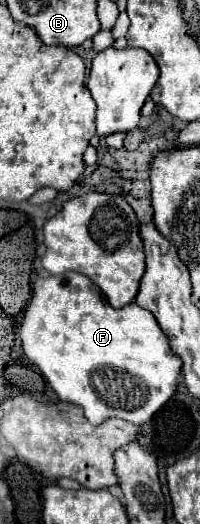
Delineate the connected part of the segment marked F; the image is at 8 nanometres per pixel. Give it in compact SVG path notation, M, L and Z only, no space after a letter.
M69 271L63 275L37 277L33 281L31 299L23 311L19 337L27 359L39 367L59 399L81 405L91 423L117 417L143 425L151 421L155 411L175 395L181 359L171 351L167 335L161 331L151 311L139 307L137 303L113 309L99 287L83 273Z

